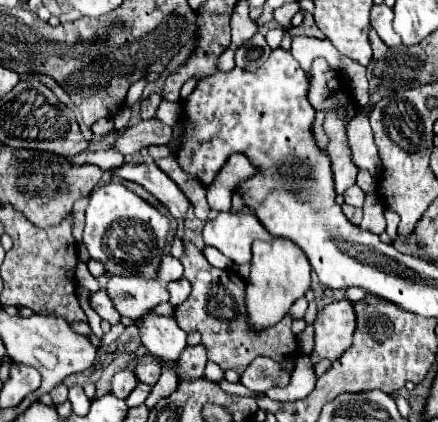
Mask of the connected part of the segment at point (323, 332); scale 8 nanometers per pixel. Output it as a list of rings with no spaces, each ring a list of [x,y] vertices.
[[[349,300],[327,304],[319,310],[315,320],[315,350],[311,352],[313,362],[321,358],[337,360],[353,340],[355,312]]]

